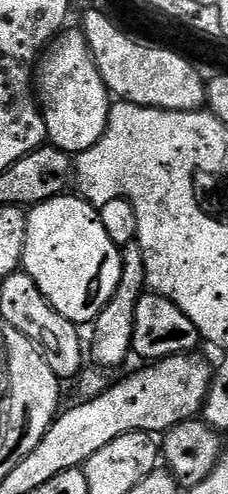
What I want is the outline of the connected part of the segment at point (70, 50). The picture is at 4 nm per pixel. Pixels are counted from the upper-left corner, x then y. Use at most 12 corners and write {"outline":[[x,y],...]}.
{"outline":[[81,29],[36,66],[49,145],[77,156],[112,105]]}

